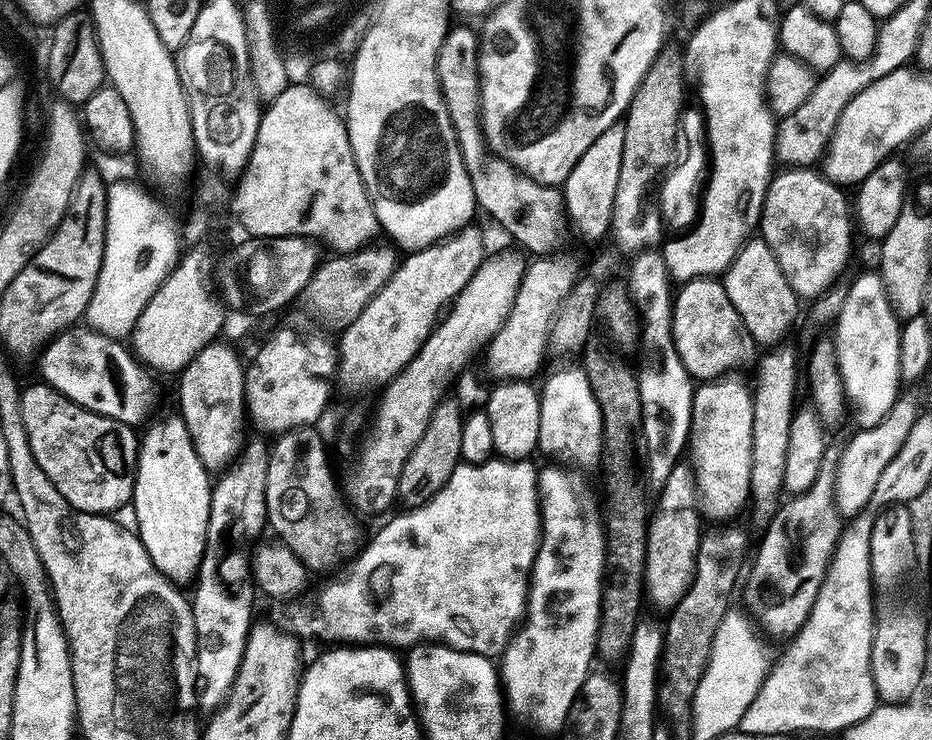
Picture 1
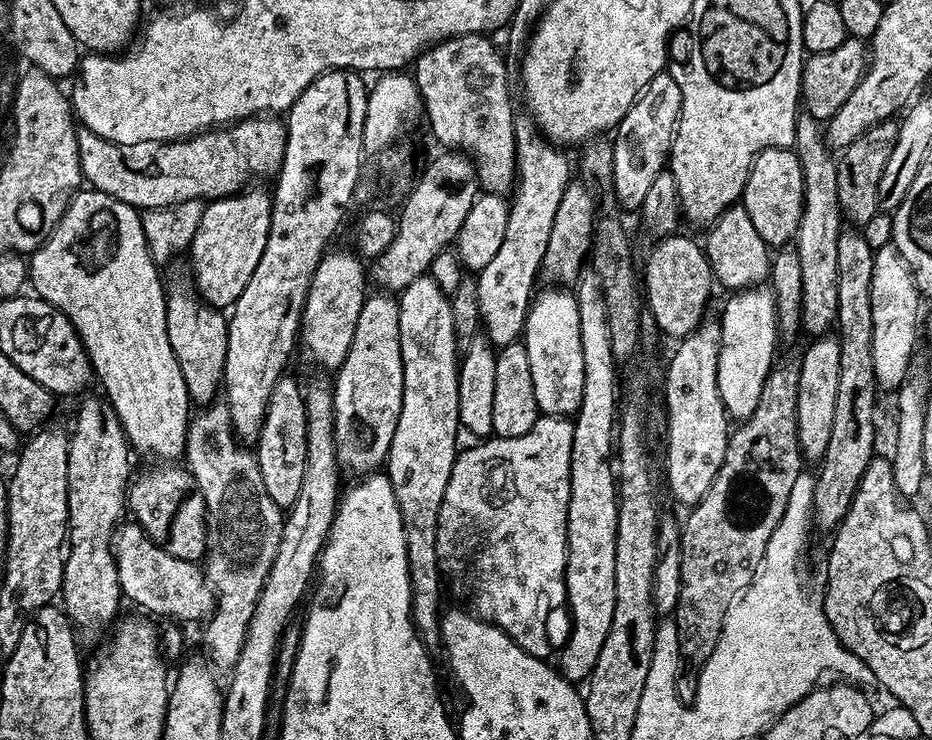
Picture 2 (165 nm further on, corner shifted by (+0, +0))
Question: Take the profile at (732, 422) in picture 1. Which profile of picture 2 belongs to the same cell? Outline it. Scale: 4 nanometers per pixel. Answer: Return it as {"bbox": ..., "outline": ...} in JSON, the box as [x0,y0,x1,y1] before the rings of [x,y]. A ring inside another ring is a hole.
{"bbox":[718,286,778,422],"outline":[[[757,286],[750,289],[741,289],[740,291],[733,293],[731,296],[733,297],[724,304],[724,313],[722,313],[721,316],[718,316],[718,323],[720,325],[720,349],[718,350],[718,394],[722,400],[722,406],[725,411],[728,412],[729,417],[731,417],[733,421],[743,422],[750,418],[750,414],[754,414],[754,406],[758,406],[758,397],[762,395],[762,386],[766,382],[768,371],[771,370],[774,363],[774,357],[772,357],[772,355],[776,352],[776,340],[778,341],[777,320],[774,295],[769,287]]]}

